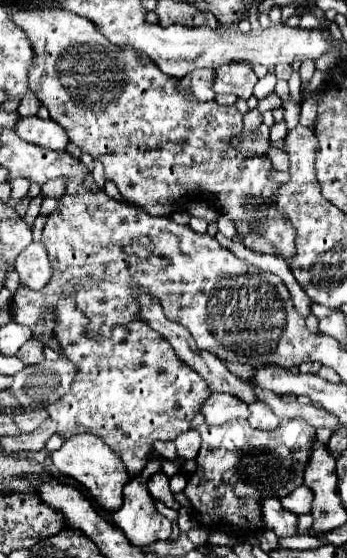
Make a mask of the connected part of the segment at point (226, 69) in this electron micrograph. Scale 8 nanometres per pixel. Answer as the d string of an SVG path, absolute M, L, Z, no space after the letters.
M227 63L217 67L217 77L215 77L217 93L233 93L239 99L249 99L253 95L255 83L257 75L253 73L249 63Z

